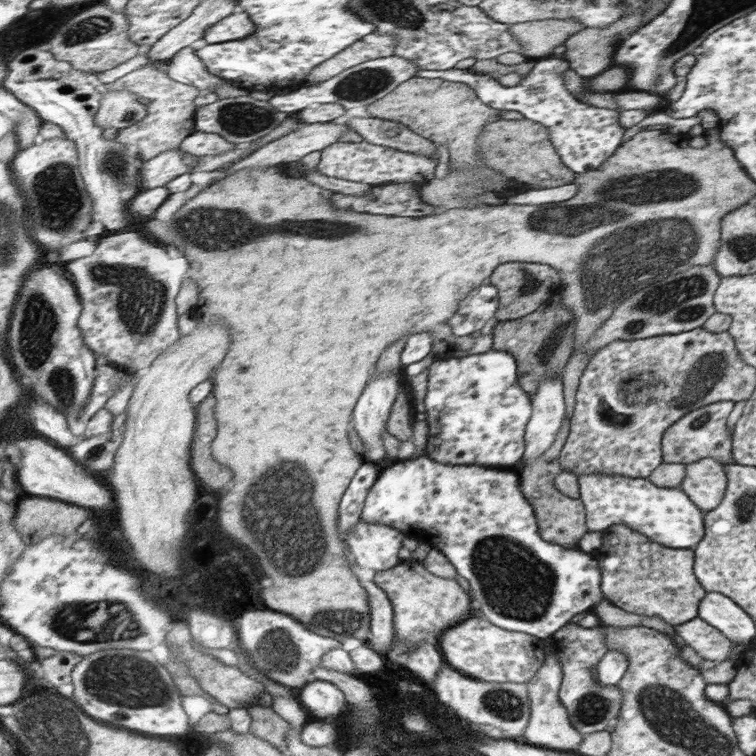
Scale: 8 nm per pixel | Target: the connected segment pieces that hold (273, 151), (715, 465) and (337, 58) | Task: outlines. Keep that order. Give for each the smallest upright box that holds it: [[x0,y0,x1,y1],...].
[[228,121,350,175],[681,457,729,513],[302,31,396,86]]

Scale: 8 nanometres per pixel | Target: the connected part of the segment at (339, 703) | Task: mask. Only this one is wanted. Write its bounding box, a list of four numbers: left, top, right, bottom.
[300,681,349,722]

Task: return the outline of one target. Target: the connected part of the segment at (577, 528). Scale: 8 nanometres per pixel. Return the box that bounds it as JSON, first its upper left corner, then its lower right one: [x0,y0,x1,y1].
[518,418,589,549]

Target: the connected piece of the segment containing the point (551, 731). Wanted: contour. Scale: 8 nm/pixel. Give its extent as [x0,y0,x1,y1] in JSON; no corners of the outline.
[522,654,584,752]

